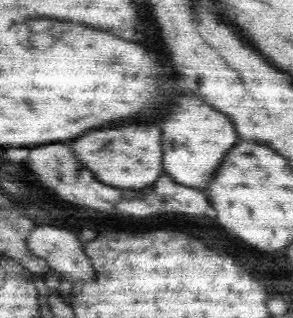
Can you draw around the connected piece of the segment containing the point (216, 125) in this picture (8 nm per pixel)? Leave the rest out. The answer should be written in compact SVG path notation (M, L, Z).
M186 92L182 96L172 98L172 104L160 118L160 128L162 128L162 153L164 153L162 166L165 173L170 174L178 184L202 191L209 188L224 156L240 139L234 123L229 118Z

